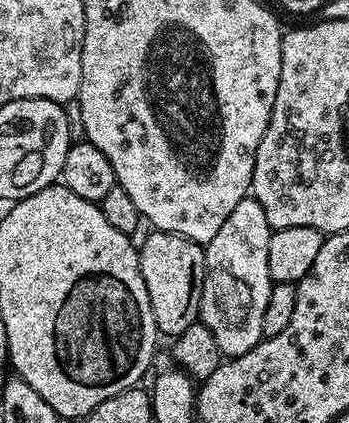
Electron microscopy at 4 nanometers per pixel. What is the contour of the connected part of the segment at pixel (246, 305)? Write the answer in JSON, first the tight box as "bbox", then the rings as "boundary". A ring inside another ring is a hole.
{"bbox":[199,196,273,358],"boundary":[[[248,196],[241,200],[241,204],[237,204],[237,208],[233,208],[233,212],[229,212],[229,217],[225,219],[225,224],[221,224],[221,228],[217,231],[217,236],[213,236],[213,240],[209,240],[205,244],[205,268],[207,270],[203,273],[203,291],[199,301],[199,321],[202,322],[205,328],[209,328],[209,332],[213,332],[213,340],[217,340],[220,355],[227,358],[236,358],[245,352],[249,352],[264,339],[261,324],[265,321],[265,308],[269,308],[269,296],[273,285],[269,276],[269,240],[272,233],[269,220],[265,220],[265,208],[261,208],[261,204],[254,196]]]}

